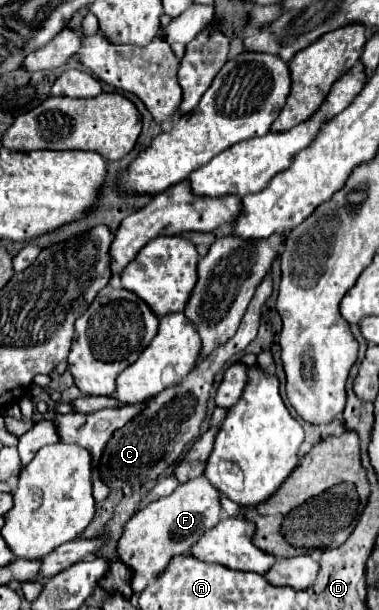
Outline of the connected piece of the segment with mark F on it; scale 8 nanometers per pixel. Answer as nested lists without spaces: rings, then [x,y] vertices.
[[[204,476],[188,480],[180,484],[170,496],[158,498],[140,508],[128,520],[128,524],[124,526],[124,534],[118,540],[120,560],[134,570],[132,590],[140,594],[148,582],[164,572],[174,556],[186,554],[206,530],[216,526],[216,522],[220,520],[220,510],[220,492]]]

